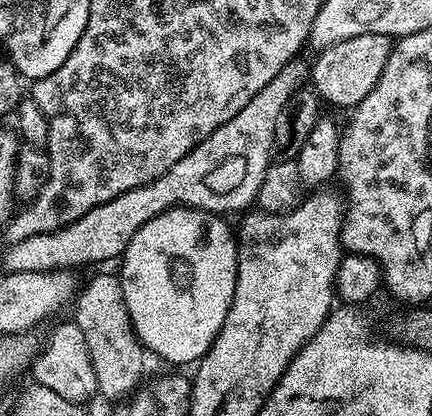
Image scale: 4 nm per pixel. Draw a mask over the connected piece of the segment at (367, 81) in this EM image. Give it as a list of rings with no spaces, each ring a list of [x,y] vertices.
[[[367,34],[342,40],[342,44],[334,44],[319,51],[315,55],[316,63],[311,63],[310,66],[311,89],[327,105],[329,102],[332,106],[355,108],[362,99],[370,96],[374,84],[378,84],[378,76],[382,76],[382,68],[386,68],[386,60],[392,47],[393,43],[384,34]]]

